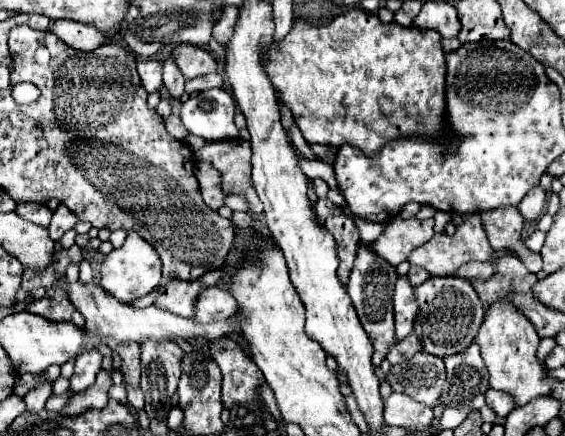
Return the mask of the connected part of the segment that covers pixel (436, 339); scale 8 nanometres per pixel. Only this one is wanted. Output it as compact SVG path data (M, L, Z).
M431 276L427 282L415 288L415 298L419 302L419 316L415 322L415 334L423 342L427 354L445 358L463 352L473 340L483 322L483 304L477 298L473 286L465 278L457 276Z

